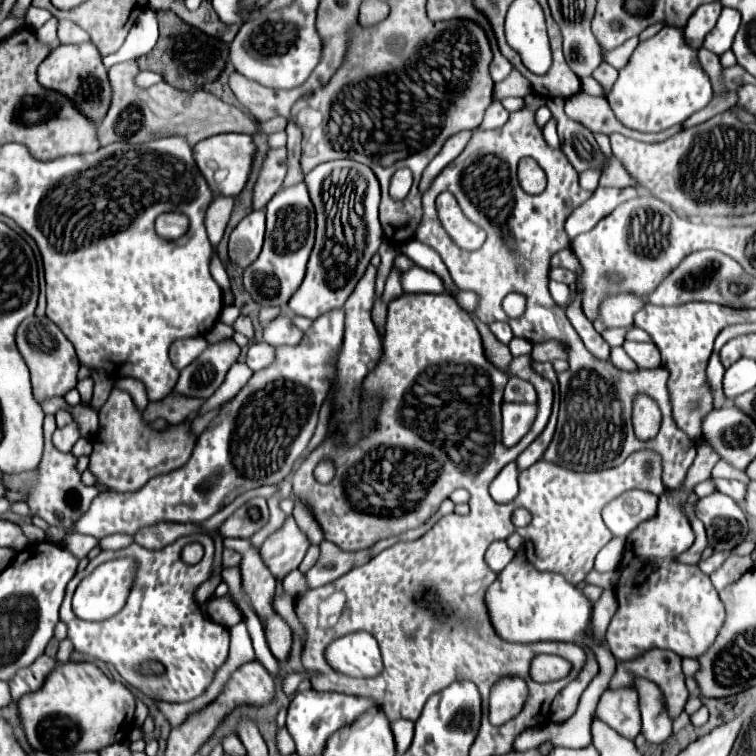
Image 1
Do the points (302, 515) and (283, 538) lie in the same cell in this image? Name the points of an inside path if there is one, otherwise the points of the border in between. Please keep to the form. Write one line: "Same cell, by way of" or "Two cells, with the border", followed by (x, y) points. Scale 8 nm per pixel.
Two cells, with the border (293, 514), (294, 519), (296, 519), (296, 523), (298, 524), (298, 527), (308, 536), (311, 546)

